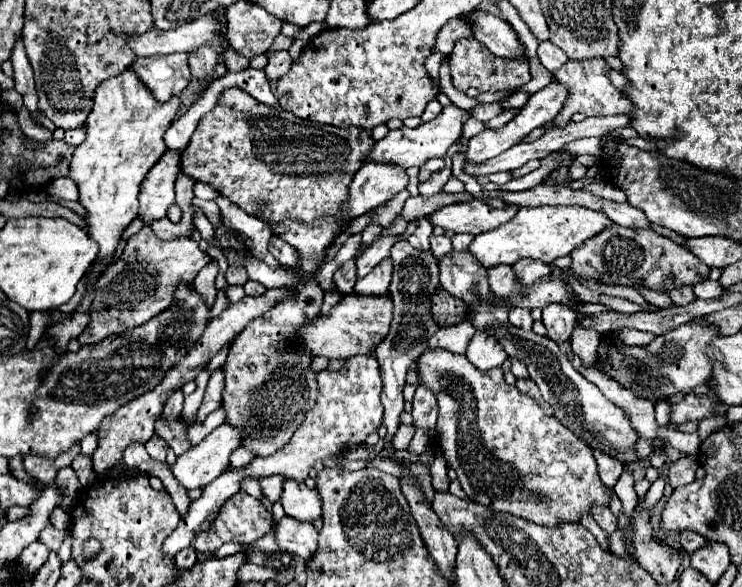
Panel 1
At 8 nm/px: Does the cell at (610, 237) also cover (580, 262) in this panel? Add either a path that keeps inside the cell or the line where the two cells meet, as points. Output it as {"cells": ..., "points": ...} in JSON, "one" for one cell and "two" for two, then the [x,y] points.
{"cells":"one","points":[[594,247]]}

